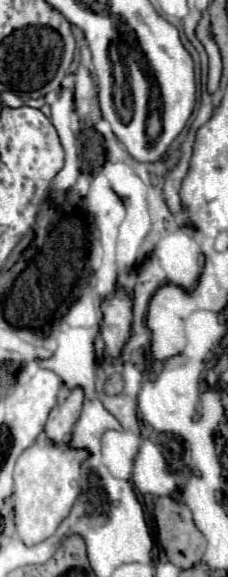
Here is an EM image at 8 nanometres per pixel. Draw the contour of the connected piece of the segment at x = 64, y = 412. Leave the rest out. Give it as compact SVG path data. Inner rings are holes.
M76 388L72 390L66 400L62 404L58 404L50 416L48 416L48 422L46 422L46 428L44 428L44 434L46 438L52 442L52 444L66 444L68 438L70 438L70 432L76 424L76 418L80 414L80 408L82 408L82 390Z

